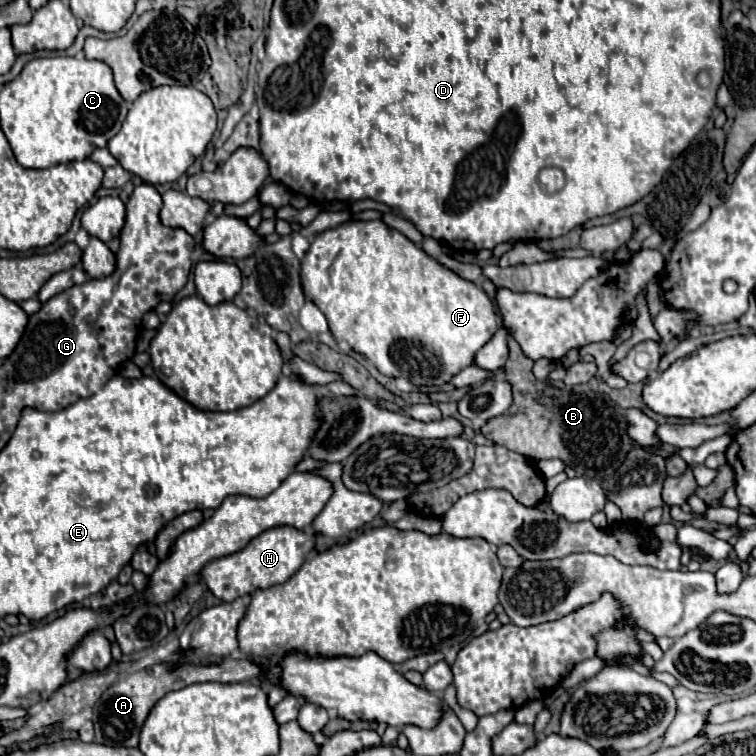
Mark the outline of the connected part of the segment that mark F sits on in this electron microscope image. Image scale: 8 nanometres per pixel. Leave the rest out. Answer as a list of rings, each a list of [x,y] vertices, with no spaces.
[[[374,219],[374,221],[346,221],[338,227],[332,227],[332,229],[326,229],[322,233],[318,233],[316,237],[312,237],[310,241],[310,249],[306,251],[304,259],[300,261],[302,265],[302,271],[300,271],[300,279],[302,279],[302,289],[304,289],[304,295],[326,315],[328,319],[328,325],[330,325],[330,331],[332,335],[336,337],[336,341],[348,341],[348,345],[366,355],[374,365],[376,369],[382,373],[382,375],[388,375],[388,377],[404,377],[408,379],[410,383],[414,385],[428,385],[428,387],[438,387],[438,385],[444,385],[448,383],[460,369],[468,367],[474,359],[474,353],[484,347],[490,337],[498,331],[498,317],[496,317],[496,309],[490,301],[490,297],[484,293],[484,289],[480,289],[478,285],[474,285],[472,281],[466,281],[462,279],[460,275],[456,275],[454,271],[450,271],[448,267],[444,267],[442,263],[434,261],[424,249],[416,247],[408,237],[404,237],[402,233],[390,229],[384,221],[380,219]]]

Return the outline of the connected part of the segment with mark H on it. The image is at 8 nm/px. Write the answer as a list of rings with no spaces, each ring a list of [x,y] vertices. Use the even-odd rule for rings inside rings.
[[[294,527],[268,529],[256,539],[252,539],[242,551],[206,563],[200,571],[200,577],[206,587],[214,593],[214,597],[218,597],[220,601],[234,601],[238,597],[252,595],[258,589],[266,589],[288,581],[300,569],[304,559],[312,555],[314,539],[316,537],[312,533],[298,531]]]

